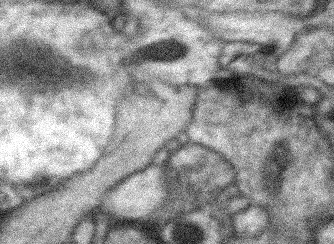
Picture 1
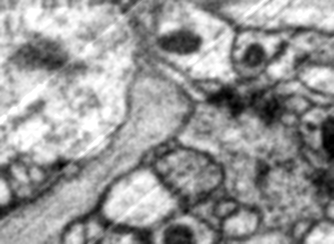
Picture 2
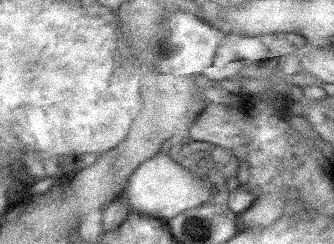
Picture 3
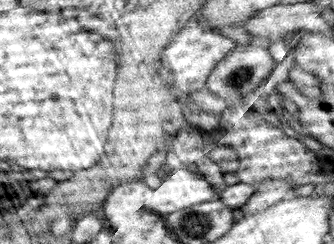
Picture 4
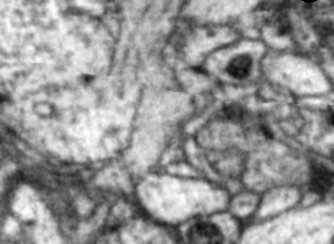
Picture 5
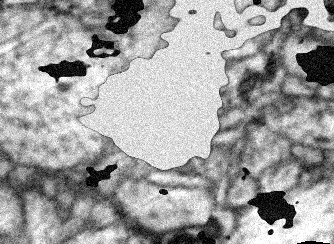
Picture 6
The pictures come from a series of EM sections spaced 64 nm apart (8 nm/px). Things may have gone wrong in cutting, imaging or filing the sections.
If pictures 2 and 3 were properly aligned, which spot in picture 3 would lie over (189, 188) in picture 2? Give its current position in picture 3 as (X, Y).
(203, 179)

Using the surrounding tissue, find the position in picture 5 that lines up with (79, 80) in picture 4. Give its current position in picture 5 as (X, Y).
(74, 61)

